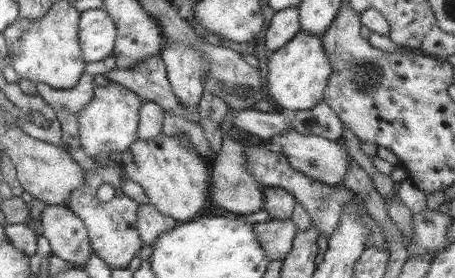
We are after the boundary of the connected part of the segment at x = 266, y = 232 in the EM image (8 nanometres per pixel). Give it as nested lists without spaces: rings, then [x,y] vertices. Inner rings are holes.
[[[270,218],[268,221],[255,223],[252,227],[260,245],[267,253],[268,260],[283,259],[291,250],[291,243],[297,232],[295,222],[291,218],[283,220]]]

